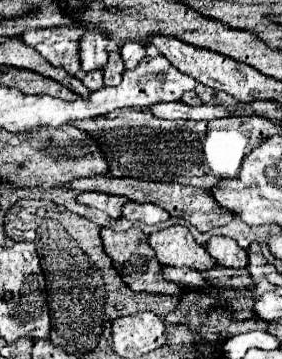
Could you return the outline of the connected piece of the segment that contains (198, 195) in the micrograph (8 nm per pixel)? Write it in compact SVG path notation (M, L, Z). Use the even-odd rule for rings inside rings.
M95 175L95 177L75 177L65 187L73 191L103 191L111 195L125 195L131 201L139 203L155 203L157 207L169 211L169 215L175 217L185 217L193 227L197 227L201 233L207 233L213 227L227 225L233 217L233 213L213 199L209 189L197 189L189 185L179 185L179 183L163 183L163 181L143 181L143 179L133 179L133 177L109 177L109 175Z

